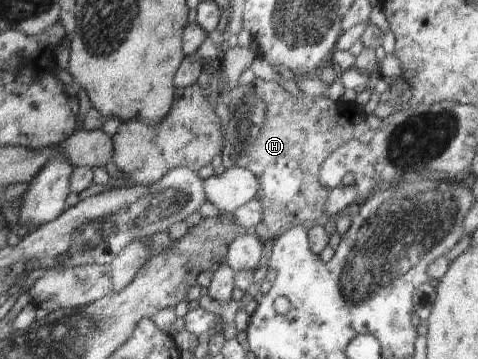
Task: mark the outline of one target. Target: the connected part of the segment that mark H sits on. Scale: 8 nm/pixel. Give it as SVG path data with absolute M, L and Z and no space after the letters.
M254 79L248 85L239 85L226 93L228 103L228 125L224 131L224 154L230 155L235 167L250 169L260 183L256 193L264 207L262 224L268 227L275 237L283 235L288 229L298 225L311 226L323 221L324 207L328 191L319 183L319 171L322 163L340 145L358 141L371 143L375 130L367 125L367 115L362 106L356 103L331 101L327 96L294 97L285 91L278 83Z

